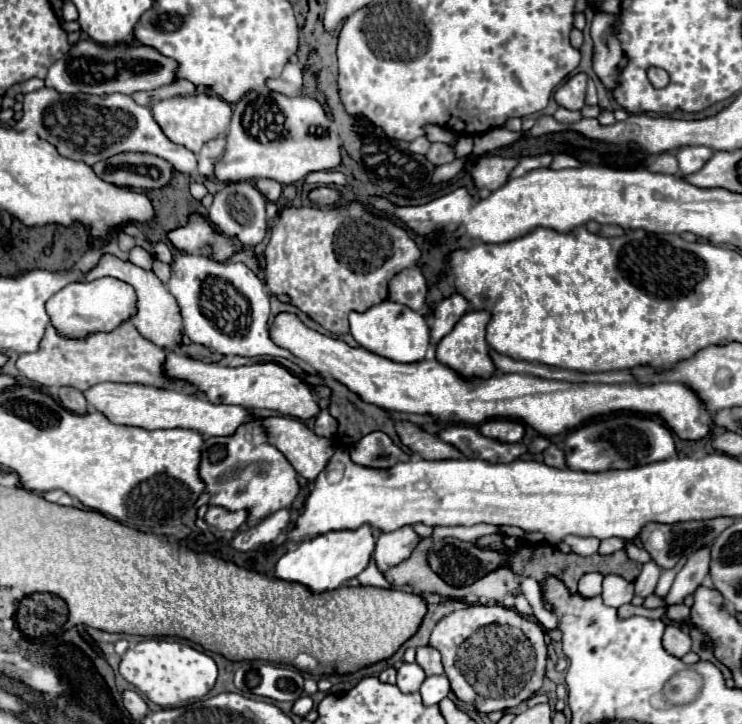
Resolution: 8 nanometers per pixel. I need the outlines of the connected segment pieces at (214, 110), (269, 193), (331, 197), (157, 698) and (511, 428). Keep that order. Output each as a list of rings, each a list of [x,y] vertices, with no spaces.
[[[194,94],[194,96],[174,96],[160,102],[152,102],[152,116],[160,124],[162,132],[174,142],[182,144],[194,154],[200,152],[200,148],[216,138],[228,136],[228,126],[232,118],[232,108],[228,102],[210,96],[210,94]]]
[[[260,178],[254,182],[256,188],[270,200],[270,202],[276,202],[280,196],[282,196],[282,184],[278,184],[276,180],[268,180],[268,178]]]
[[[318,188],[318,190],[310,192],[310,200],[318,202],[318,206],[334,204],[338,198],[340,198],[340,194],[336,190],[330,190],[330,188]]]
[[[142,640],[134,648],[128,648],[120,662],[120,674],[134,688],[144,692],[154,704],[162,708],[174,708],[184,700],[194,700],[206,696],[216,682],[216,664],[210,656],[200,650],[190,648],[182,642],[168,640]]]
[[[488,420],[480,426],[480,432],[500,442],[520,442],[524,436],[524,426],[516,420]]]

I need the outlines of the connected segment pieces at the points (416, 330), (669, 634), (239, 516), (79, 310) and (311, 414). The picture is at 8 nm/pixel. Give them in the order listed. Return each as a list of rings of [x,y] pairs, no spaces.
[[[392,300],[380,302],[378,306],[372,306],[364,314],[352,312],[350,314],[350,334],[366,350],[370,350],[378,356],[390,358],[394,362],[408,362],[408,364],[420,362],[420,360],[424,360],[424,356],[430,348],[430,326],[428,326],[424,314],[420,314],[404,304],[392,302]]]
[[[672,624],[666,626],[662,642],[664,642],[664,650],[668,650],[668,654],[672,654],[676,658],[682,658],[684,654],[688,654],[690,646],[692,646],[688,632],[682,630],[680,626],[672,626]]]
[[[210,506],[206,516],[204,516],[208,526],[214,526],[220,532],[234,532],[236,528],[240,528],[246,520],[244,512],[228,512],[226,508],[220,506]]]
[[[100,278],[94,282],[74,282],[64,286],[60,292],[56,292],[46,302],[46,310],[60,334],[82,338],[92,332],[110,332],[118,328],[118,324],[128,320],[136,312],[136,294],[132,286],[116,278]]]
[[[168,352],[164,370],[170,378],[180,378],[180,380],[186,380],[198,386],[198,390],[206,392],[208,400],[214,404],[238,404],[244,408],[266,408],[266,410],[276,410],[284,416],[300,418],[300,420],[312,420],[322,412],[322,408],[314,400],[314,394],[308,382],[294,376],[278,362],[258,362],[250,366],[230,368],[230,366],[194,360],[178,352]]]

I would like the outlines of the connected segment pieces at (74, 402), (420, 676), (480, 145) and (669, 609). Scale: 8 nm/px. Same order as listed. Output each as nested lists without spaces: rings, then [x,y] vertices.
[[[62,386],[62,388],[56,388],[54,392],[64,408],[68,408],[76,414],[84,414],[88,410],[88,402],[80,390],[76,390],[72,386]]]
[[[404,662],[398,668],[398,688],[402,692],[418,692],[422,682],[424,682],[424,678],[426,678],[426,674],[418,664]]]
[[[502,128],[484,134],[476,134],[476,136],[472,136],[474,142],[472,153],[476,156],[482,156],[497,148],[512,145],[522,137],[522,132],[513,132]]]
[[[680,604],[680,606],[666,606],[666,618],[668,620],[687,620],[690,616],[690,608]]]

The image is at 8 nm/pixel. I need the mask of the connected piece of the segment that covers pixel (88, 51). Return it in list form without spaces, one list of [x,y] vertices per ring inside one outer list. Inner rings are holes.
[[[80,40],[68,54],[56,60],[46,76],[46,86],[60,86],[64,94],[132,94],[140,90],[154,90],[174,82],[176,62],[162,56],[150,46],[100,46],[92,40]]]

